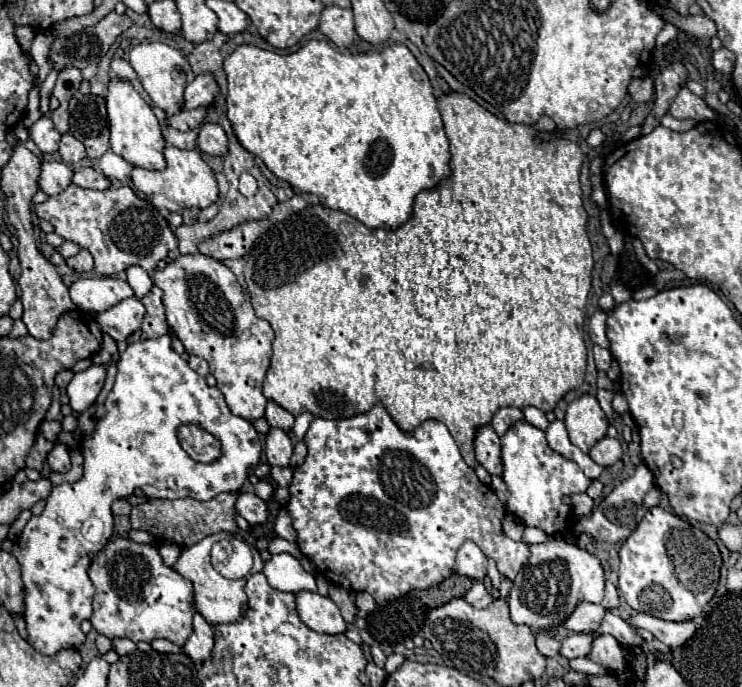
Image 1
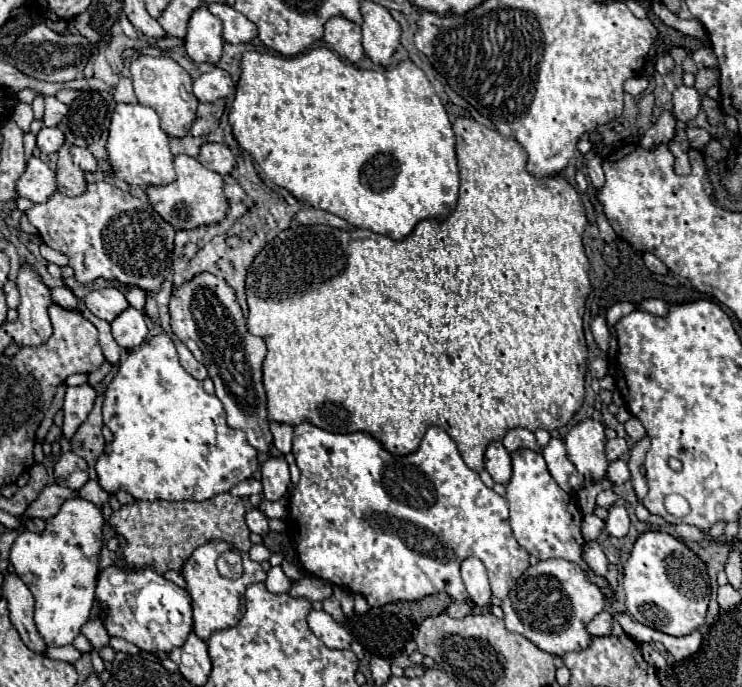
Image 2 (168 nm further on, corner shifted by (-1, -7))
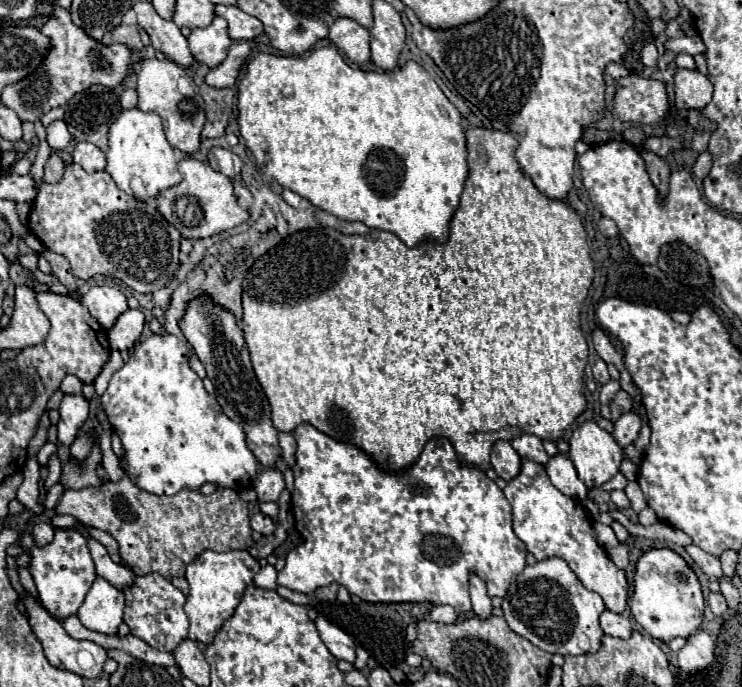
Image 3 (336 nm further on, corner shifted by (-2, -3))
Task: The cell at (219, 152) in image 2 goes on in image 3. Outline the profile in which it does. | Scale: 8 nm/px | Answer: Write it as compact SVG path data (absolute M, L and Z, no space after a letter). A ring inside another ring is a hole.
M212 148L210 154L208 154L208 162L214 170L222 172L228 178L234 180L241 178L242 161L237 158L236 154L232 154L226 148Z

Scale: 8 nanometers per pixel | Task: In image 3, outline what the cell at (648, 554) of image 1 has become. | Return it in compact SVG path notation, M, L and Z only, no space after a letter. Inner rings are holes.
M662 548L662 550L648 550L640 556L636 564L634 594L630 608L636 622L654 640L670 642L676 636L688 638L698 630L704 612L704 598L700 582L692 572L692 568L676 552Z

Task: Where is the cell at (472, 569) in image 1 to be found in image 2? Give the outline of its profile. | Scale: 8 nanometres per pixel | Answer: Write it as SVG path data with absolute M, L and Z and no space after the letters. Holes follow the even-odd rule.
M467 558L461 562L461 576L465 582L465 588L469 592L469 596L473 598L473 602L477 606L485 606L489 604L491 598L491 586L489 586L489 578L487 578L487 568L479 558Z

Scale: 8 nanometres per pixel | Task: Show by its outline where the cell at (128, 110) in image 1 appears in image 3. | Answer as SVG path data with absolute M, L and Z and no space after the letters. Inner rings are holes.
M138 108L124 110L116 122L110 126L108 132L110 148L106 152L108 164L106 172L112 176L116 186L134 196L136 200L152 200L166 188L176 186L182 176L178 172L178 162L174 158L174 148L168 144L164 130L162 130L162 120L154 112L142 112Z

